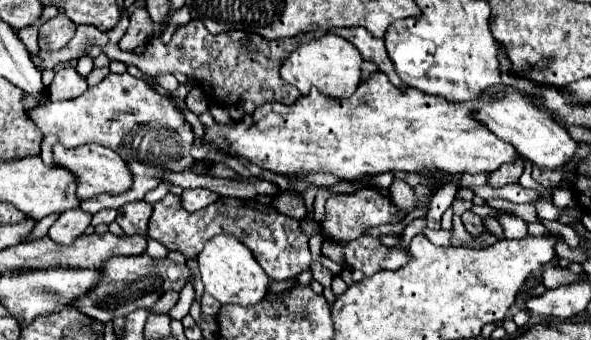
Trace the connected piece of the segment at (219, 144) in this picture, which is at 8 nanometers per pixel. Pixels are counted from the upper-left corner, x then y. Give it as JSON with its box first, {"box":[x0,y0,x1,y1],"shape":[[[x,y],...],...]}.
{"box":[193,72,519,180],"shape":[[[373,72],[369,80],[361,82],[349,98],[323,96],[313,88],[307,96],[301,96],[295,104],[265,104],[259,106],[251,116],[245,116],[233,130],[215,126],[205,126],[203,140],[195,140],[193,158],[213,162],[213,150],[231,150],[231,154],[259,164],[275,174],[299,174],[299,172],[331,172],[343,180],[357,180],[363,174],[381,172],[417,172],[423,168],[437,168],[449,174],[469,172],[495,172],[501,164],[519,158],[517,150],[497,138],[485,124],[475,120],[475,102],[453,104],[449,100],[429,96],[415,88],[397,88],[389,82],[383,72]]]}

